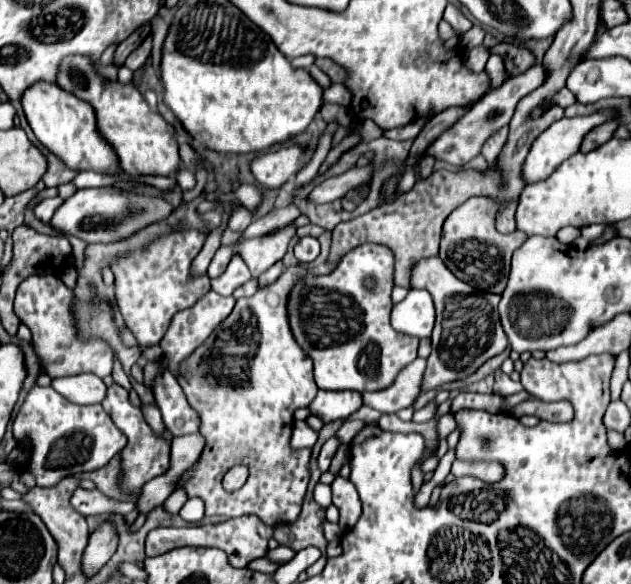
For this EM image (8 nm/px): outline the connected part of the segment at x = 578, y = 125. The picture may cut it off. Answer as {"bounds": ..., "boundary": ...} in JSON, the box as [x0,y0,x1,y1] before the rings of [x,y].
{"bounds":[521,111,613,185],"boundary":[[[599,111],[599,113],[587,115],[587,117],[563,117],[563,119],[555,121],[553,127],[549,127],[547,131],[543,131],[543,133],[535,139],[535,143],[533,143],[533,147],[531,147],[531,151],[529,151],[527,159],[525,159],[525,163],[523,163],[523,171],[521,171],[523,181],[525,181],[527,185],[545,181],[565,159],[569,159],[573,153],[579,151],[581,139],[585,137],[585,131],[591,131],[591,129],[597,127],[601,121],[607,121],[607,119],[611,119],[611,117],[613,117],[613,115],[611,115],[609,111]]]}

